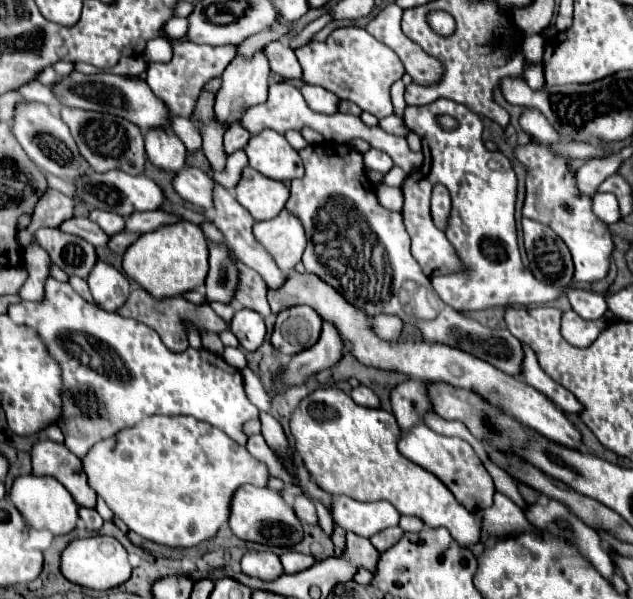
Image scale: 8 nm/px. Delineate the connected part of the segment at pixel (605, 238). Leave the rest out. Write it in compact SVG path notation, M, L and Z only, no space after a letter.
M526 109L520 117L520 125L532 137L532 143L518 145L514 149L514 157L520 163L524 163L524 167L528 169L526 201L524 201L524 209L522 209L524 217L548 225L568 245L572 259L574 259L574 267L576 267L574 281L592 283L592 281L604 279L608 273L610 255L614 249L612 235L610 235L606 223L600 223L600 219L594 217L594 213L590 209L590 197L584 197L578 193L578 189L574 185L574 175L566 169L564 159L546 149L546 143L558 141L556 129L536 109Z

